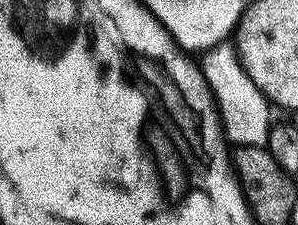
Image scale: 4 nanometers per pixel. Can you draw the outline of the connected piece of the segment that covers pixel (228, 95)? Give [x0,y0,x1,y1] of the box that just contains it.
[199,42,271,146]

